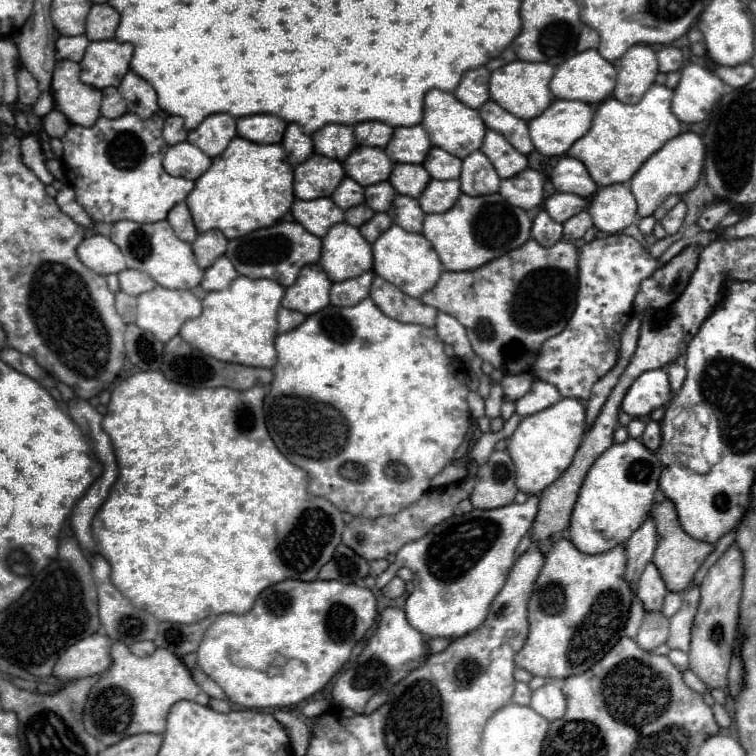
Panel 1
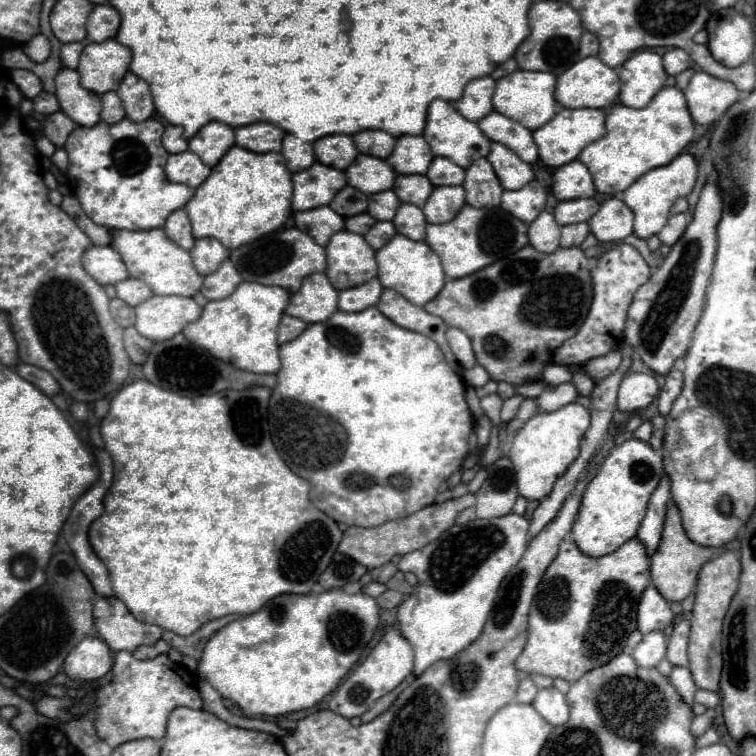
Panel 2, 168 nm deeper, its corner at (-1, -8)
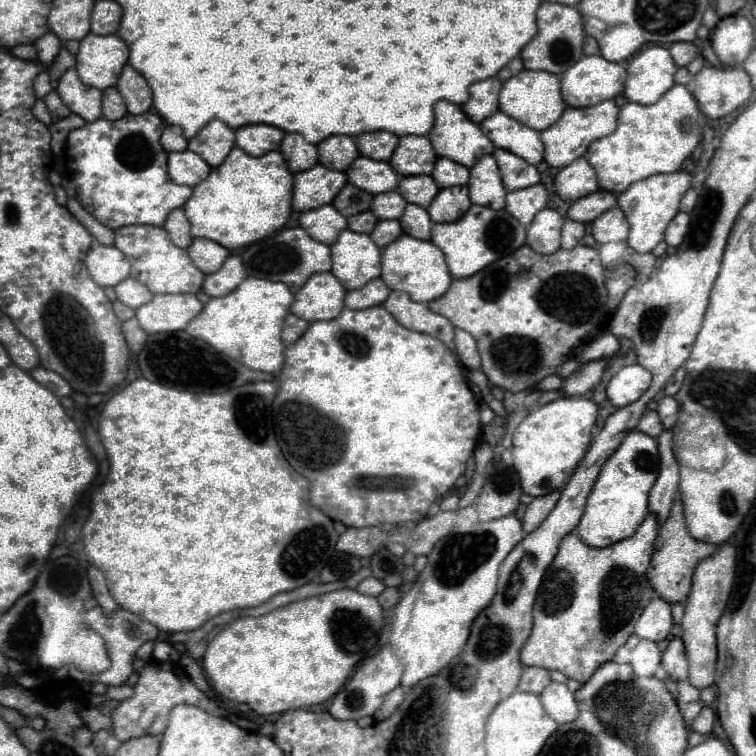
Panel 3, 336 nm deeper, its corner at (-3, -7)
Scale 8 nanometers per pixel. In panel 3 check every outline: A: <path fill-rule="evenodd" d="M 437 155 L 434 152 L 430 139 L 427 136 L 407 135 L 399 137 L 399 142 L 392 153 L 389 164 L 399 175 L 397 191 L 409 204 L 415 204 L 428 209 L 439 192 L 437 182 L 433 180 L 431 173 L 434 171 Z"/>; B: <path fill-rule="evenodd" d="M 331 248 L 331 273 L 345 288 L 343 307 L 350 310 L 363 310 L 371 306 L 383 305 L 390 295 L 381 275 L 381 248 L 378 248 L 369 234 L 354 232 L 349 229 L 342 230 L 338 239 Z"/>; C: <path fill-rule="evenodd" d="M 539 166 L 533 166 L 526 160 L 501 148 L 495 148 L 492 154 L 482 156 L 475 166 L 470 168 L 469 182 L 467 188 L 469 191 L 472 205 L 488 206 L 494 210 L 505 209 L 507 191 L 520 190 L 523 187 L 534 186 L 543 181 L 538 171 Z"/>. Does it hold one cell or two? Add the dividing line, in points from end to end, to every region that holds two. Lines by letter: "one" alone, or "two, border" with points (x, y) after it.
A: two, border (430, 175), (415, 174), (399, 177)
B: two, border (379, 277), (368, 281), (360, 287), (346, 291)
C: two, border (491, 154), (499, 171), (501, 182), (507, 190)

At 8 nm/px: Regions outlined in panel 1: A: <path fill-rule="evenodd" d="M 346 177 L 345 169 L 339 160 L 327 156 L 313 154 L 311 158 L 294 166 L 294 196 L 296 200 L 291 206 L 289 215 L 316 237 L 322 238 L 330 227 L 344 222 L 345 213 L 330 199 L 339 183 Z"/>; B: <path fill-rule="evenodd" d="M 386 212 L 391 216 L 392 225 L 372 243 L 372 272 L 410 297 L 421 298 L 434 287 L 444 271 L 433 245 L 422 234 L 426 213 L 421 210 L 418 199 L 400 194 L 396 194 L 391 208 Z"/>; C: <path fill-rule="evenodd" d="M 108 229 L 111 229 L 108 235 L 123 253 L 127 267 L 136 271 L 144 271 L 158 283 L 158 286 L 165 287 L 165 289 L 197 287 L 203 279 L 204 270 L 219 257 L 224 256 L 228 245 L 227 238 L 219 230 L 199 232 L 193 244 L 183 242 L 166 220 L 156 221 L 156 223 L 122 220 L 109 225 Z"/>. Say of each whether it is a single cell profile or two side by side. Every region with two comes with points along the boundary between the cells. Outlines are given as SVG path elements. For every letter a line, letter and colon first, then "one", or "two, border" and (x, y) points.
A: two, border (329, 197), (319, 196), (310, 199), (296, 199)
B: two, border (392, 224), (398, 224), (411, 232), (421, 233)
C: two, border (192, 244), (192, 253), (195, 261), (204, 269)

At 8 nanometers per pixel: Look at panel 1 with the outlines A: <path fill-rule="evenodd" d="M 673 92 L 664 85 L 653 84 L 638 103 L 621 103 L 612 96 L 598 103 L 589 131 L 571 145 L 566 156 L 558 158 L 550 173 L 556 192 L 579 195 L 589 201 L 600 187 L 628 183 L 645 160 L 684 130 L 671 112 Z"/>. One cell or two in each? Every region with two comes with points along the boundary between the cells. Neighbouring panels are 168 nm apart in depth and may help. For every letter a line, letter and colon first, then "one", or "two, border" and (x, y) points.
A: two, border (566, 156), (570, 155), (576, 158), (584, 166), (598, 187)

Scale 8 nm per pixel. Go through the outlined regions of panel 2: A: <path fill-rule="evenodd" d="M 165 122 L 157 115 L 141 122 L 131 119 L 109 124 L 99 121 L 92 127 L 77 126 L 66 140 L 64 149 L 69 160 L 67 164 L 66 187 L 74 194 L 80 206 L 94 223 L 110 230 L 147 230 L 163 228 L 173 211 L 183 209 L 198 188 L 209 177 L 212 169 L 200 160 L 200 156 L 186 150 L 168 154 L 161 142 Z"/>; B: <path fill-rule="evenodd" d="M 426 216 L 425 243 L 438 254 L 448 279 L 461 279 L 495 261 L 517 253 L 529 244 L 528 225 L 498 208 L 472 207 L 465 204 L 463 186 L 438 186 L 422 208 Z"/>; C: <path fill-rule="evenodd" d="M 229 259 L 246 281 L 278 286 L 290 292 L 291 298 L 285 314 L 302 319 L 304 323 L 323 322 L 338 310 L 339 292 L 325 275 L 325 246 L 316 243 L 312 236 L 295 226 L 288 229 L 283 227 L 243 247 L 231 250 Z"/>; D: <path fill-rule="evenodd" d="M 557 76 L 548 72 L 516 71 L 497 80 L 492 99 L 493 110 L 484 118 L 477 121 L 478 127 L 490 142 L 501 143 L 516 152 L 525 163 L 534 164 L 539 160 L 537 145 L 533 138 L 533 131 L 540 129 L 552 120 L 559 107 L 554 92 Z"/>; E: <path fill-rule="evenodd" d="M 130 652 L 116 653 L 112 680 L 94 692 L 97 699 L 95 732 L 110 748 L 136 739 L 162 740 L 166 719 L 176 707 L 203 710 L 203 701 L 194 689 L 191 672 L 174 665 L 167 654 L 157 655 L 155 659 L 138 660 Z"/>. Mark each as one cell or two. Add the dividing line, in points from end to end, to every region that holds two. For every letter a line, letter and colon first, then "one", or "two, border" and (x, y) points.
A: two, border (168, 154), (164, 166), (165, 175), (173, 182), (182, 183), (194, 188)
B: two, border (464, 203), (455, 216), (447, 222), (427, 224)
C: two, border (324, 272), (312, 272), (302, 281), (299, 288), (291, 294)
D: two, border (493, 110), (495, 109), (509, 118), (521, 122), (532, 131)
E: one

